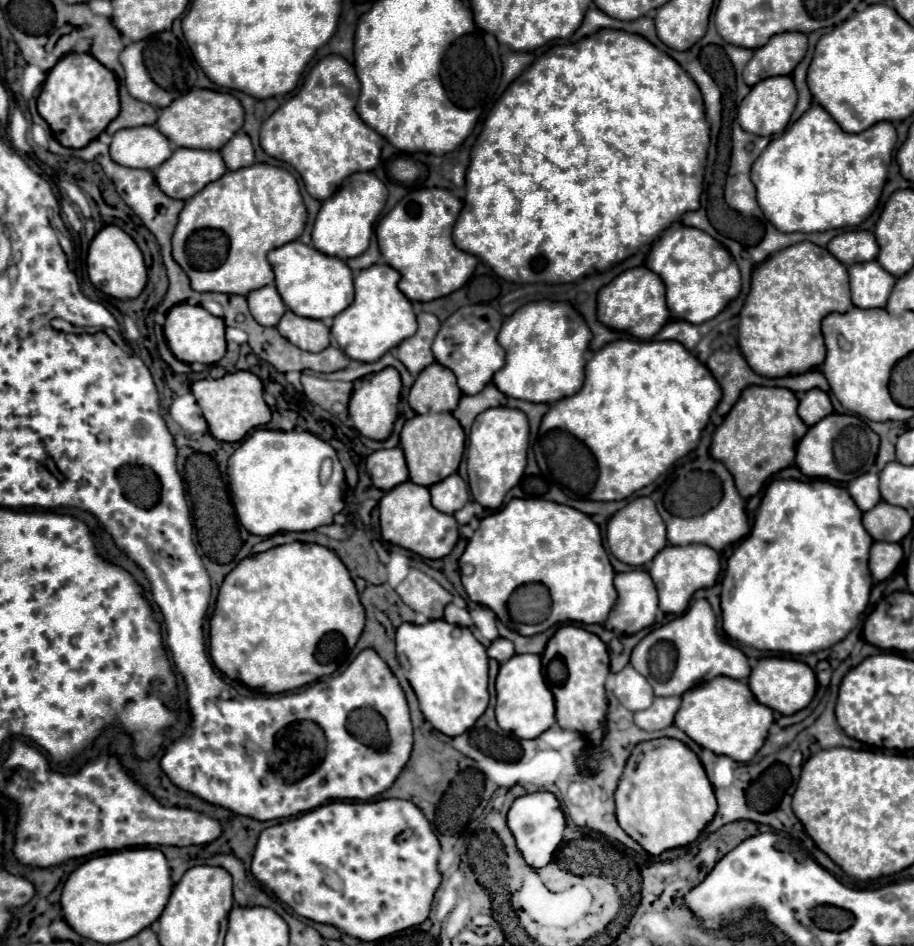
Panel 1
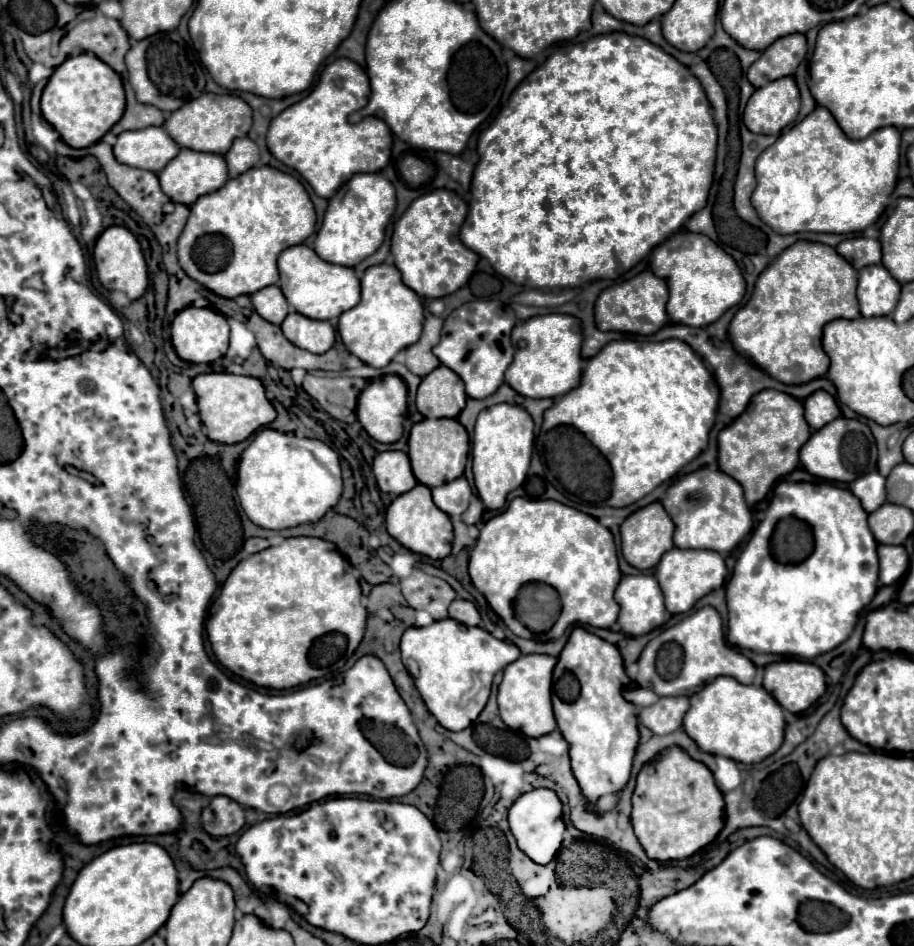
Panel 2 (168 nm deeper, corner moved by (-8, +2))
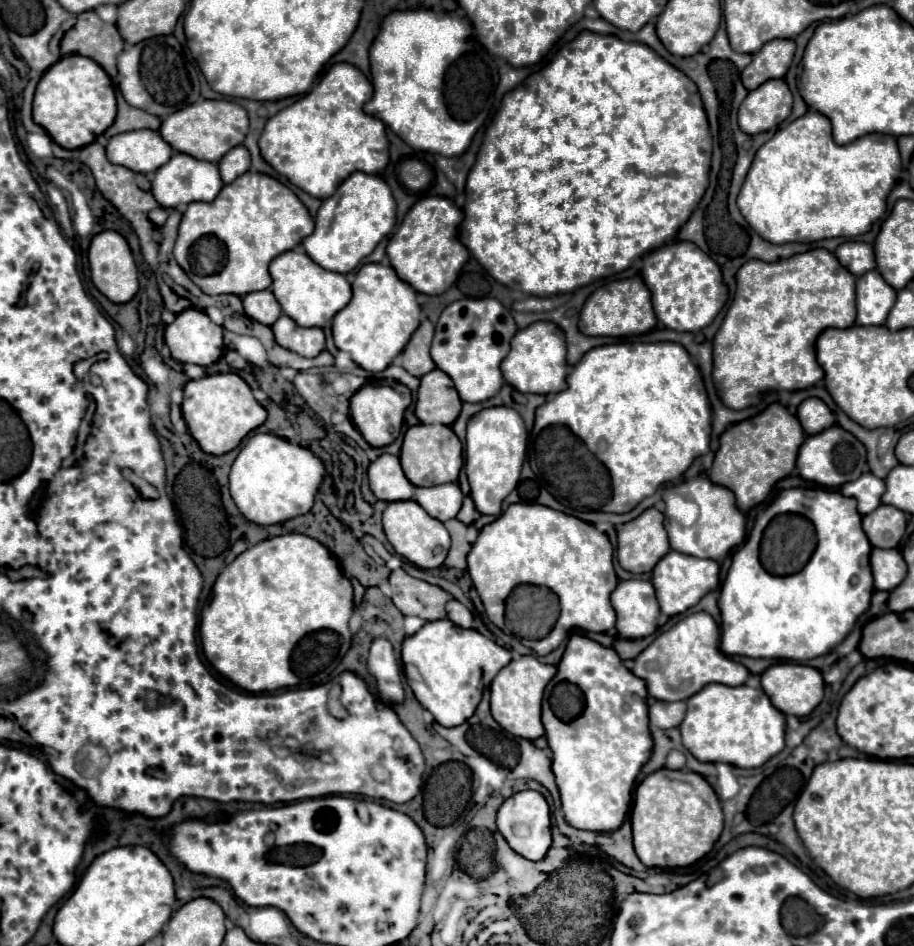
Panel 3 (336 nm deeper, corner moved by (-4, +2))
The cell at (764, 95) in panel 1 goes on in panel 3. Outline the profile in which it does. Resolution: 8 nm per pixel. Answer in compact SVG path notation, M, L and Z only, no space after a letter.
M772 79L750 91L738 109L738 125L744 133L756 135L778 127L792 109L792 93L784 79Z

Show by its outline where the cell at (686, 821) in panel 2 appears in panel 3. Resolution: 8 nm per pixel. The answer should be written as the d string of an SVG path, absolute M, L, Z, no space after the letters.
M658 769L636 787L632 831L636 855L646 867L688 867L704 857L720 837L722 807L714 789L698 773Z

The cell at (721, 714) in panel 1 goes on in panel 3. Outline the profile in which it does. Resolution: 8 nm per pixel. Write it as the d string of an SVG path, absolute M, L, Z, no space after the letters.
M706 685L688 701L688 711L680 723L684 747L704 763L730 763L736 767L760 767L784 749L786 719L762 689L748 685Z

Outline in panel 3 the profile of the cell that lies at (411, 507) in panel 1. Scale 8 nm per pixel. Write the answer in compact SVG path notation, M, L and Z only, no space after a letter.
M416 501L388 503L382 515L382 523L384 523L384 533L392 543L392 547L396 549L396 553L406 557L410 563L418 565L420 569L434 569L444 563L450 549L450 535L444 529L444 525L428 517L428 513L424 513L424 509L420 509Z

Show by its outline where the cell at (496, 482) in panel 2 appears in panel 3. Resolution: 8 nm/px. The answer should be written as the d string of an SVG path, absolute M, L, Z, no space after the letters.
M510 407L482 409L468 421L466 475L470 481L470 497L482 515L498 515L504 497L516 489L526 455L526 437L528 433L522 417Z

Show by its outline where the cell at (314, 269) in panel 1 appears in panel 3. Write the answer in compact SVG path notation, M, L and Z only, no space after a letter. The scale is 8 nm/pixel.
M282 253L270 263L270 275L276 301L280 303L282 311L300 327L324 327L324 323L330 321L340 309L344 309L352 297L350 283L344 275L320 269L320 265L316 265L306 253Z

